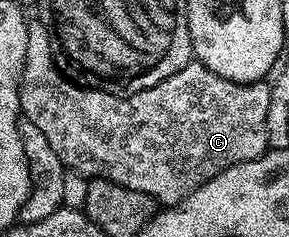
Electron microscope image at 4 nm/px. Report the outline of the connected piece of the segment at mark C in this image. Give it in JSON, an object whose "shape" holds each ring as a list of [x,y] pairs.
{"shape":[[[31,21],[26,31],[28,48],[22,65],[22,81],[18,83],[21,113],[25,121],[44,132],[44,140],[52,144],[52,152],[56,152],[63,167],[87,179],[112,180],[124,188],[152,196],[155,203],[163,207],[175,206],[220,171],[256,160],[268,149],[266,125],[270,88],[265,81],[224,80],[224,76],[216,76],[216,72],[201,62],[191,60],[187,66],[180,68],[180,72],[168,76],[168,80],[160,80],[160,84],[152,88],[125,96],[109,94],[86,84],[77,86],[54,67],[55,47],[47,23],[45,26],[42,22]]]}

